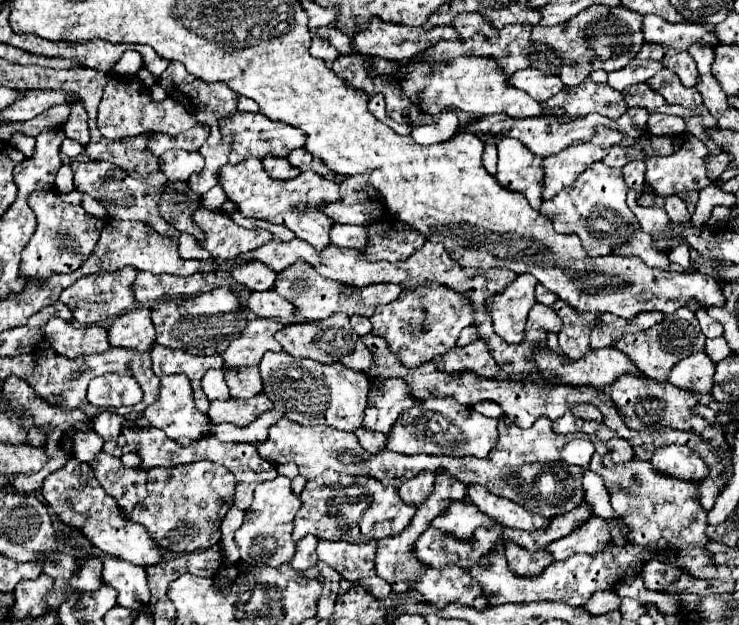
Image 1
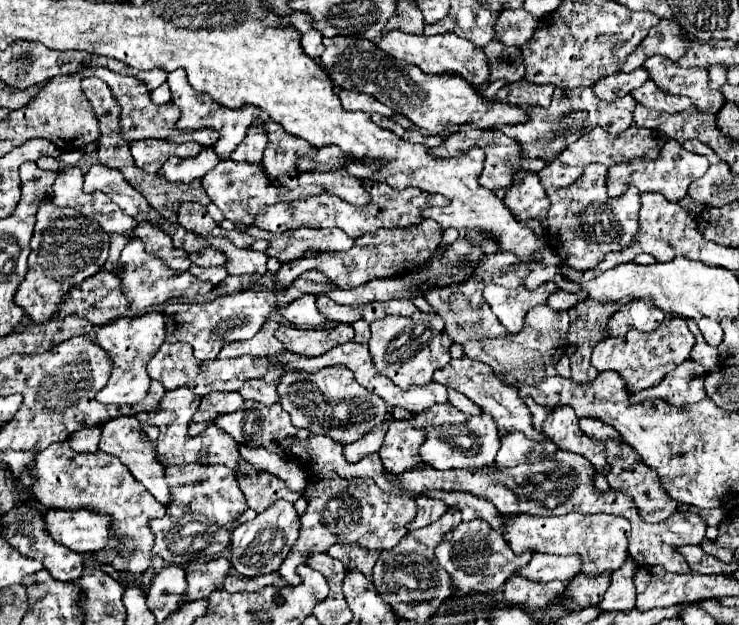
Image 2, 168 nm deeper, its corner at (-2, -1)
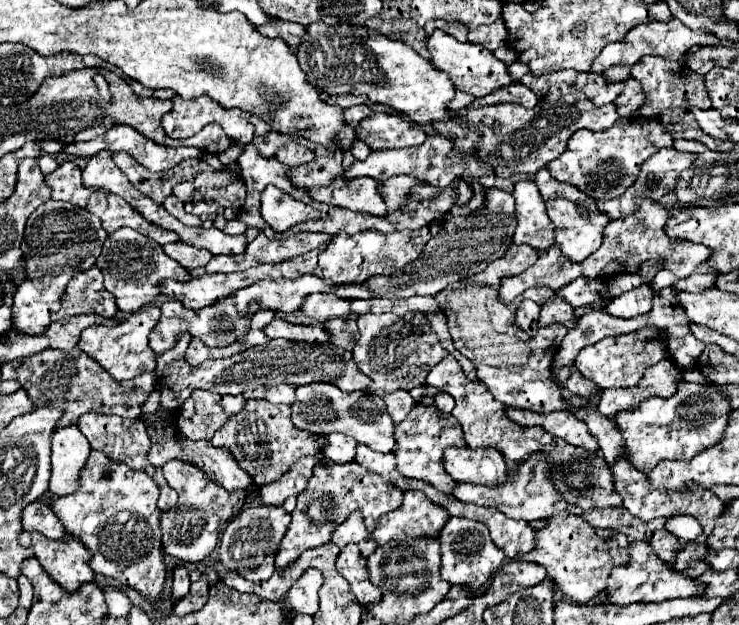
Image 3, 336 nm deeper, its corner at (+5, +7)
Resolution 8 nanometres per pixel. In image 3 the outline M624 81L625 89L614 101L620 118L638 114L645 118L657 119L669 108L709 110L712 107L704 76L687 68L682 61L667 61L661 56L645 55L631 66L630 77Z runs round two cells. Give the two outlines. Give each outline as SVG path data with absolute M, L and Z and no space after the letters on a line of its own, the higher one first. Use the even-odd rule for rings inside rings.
M645 55L631 66L630 77L639 80L647 96L645 104L637 113L642 117L657 119L664 110L669 108L709 110L712 107L704 76L687 68L682 61L667 61L661 56Z
M629 77L624 81L625 89L619 93L619 96L617 96L617 99L614 101L620 118L636 115L647 100L647 96L639 80Z

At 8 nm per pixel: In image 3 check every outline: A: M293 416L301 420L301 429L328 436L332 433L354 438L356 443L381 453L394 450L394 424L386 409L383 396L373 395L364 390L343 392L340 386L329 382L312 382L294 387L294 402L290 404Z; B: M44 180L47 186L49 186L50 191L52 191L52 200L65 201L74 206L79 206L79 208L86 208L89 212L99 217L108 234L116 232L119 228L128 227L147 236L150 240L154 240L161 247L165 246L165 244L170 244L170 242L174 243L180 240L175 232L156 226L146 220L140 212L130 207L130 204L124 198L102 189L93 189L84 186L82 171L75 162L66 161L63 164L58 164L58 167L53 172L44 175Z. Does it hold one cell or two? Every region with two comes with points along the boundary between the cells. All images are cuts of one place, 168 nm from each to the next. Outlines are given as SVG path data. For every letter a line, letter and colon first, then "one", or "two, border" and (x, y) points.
A: one
B: one

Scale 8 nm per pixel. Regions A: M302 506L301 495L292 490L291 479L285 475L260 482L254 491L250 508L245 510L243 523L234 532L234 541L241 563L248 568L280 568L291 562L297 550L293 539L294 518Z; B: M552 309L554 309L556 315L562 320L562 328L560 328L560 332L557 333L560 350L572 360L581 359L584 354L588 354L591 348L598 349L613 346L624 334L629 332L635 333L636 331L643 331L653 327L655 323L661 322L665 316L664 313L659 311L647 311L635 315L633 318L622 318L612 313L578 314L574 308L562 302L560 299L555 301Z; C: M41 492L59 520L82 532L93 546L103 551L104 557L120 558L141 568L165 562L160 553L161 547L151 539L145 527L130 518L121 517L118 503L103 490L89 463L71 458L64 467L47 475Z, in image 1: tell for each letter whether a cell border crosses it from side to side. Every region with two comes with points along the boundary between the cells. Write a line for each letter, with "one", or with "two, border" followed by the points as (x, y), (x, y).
A: one
B: two, border (597, 314), (588, 335), (590, 348)
C: one

